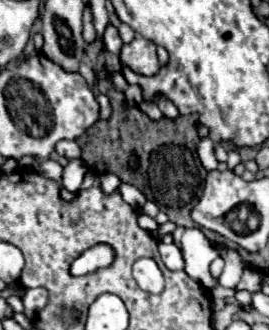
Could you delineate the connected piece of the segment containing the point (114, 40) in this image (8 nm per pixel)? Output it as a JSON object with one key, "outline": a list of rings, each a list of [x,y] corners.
{"outline":[[[109,23],[109,25],[105,27],[103,41],[105,41],[105,47],[107,47],[111,53],[115,53],[115,55],[117,55],[117,53],[121,51],[123,41],[121,41],[121,37],[119,37],[119,33],[117,33],[117,27],[115,27],[113,23]]]}

